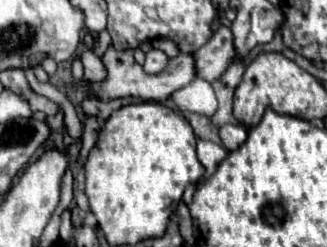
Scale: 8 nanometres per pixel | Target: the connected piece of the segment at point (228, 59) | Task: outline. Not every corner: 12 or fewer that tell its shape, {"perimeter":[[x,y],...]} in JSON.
{"perimeter":[[220,26],[192,56],[198,78],[220,80],[234,60],[230,28]]}

